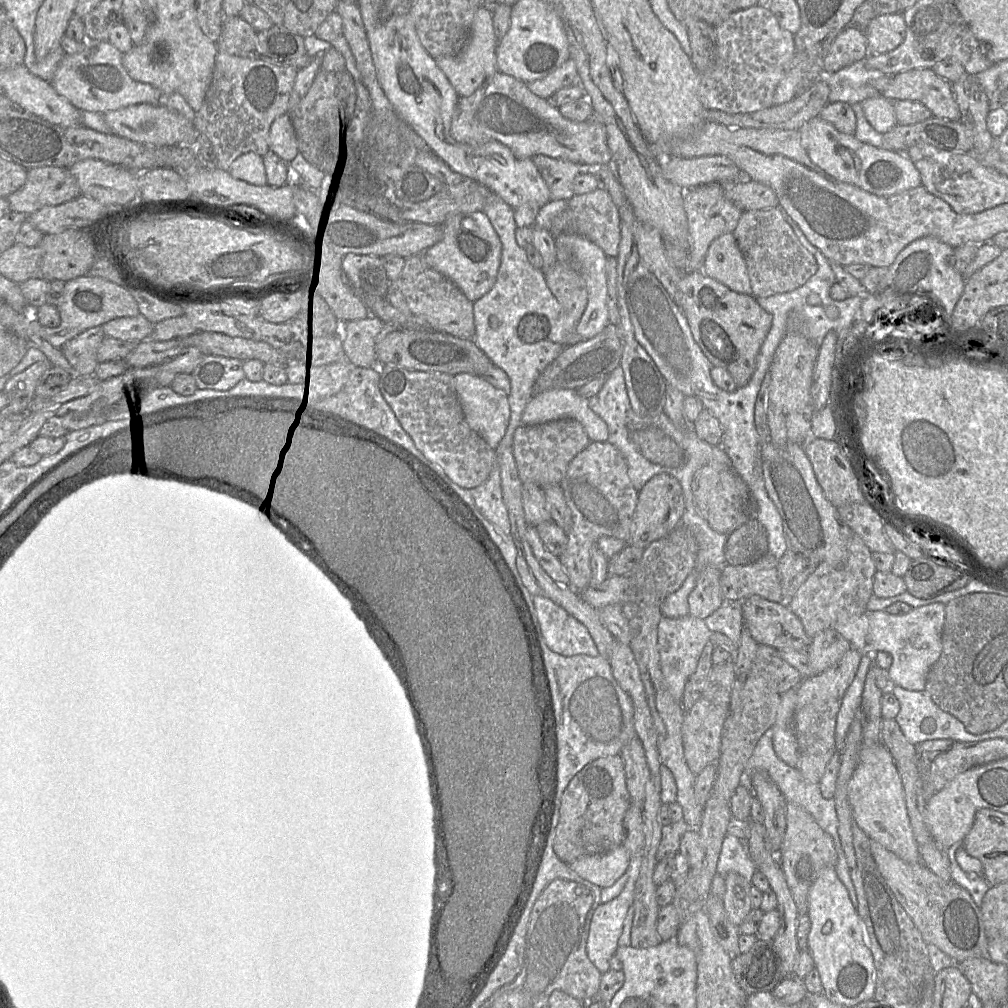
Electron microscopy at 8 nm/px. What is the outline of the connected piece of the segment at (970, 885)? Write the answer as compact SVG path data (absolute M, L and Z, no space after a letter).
M963 841L957 842L947 848L947 856L950 862L951 879L965 888L972 896L974 902L981 909L981 905L990 884L983 875L965 871L957 861L957 852L963 848Z

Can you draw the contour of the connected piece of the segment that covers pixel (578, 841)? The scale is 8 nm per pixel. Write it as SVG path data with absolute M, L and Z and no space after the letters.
M620 755L598 758L587 764L570 781L563 792L560 806L560 818L555 830L554 851L565 863L571 864L578 858L610 851L623 844L623 820L631 805L626 785L624 762Z

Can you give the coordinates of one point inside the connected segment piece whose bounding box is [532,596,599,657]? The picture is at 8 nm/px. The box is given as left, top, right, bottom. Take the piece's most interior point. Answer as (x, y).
(564, 634)

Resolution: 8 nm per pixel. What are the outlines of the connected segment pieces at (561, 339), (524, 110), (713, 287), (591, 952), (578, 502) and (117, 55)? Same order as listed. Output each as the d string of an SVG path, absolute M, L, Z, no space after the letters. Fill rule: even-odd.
M492 193L486 199L482 210L491 222L501 244L501 262L492 288L480 299L473 302L475 333L472 340L488 356L493 365L502 369L509 377L511 390L507 395L510 417L514 422L508 424L508 431L522 425L522 413L532 398L532 386L538 375L569 345L581 341L576 327L570 326L564 309L554 297L545 281L541 269L534 268L516 241L517 228L514 209L499 196ZM529 314L539 314L548 319L548 339L534 344L522 342L517 336L520 321Z
M499 70L472 95L459 97L450 132L457 142L465 144L479 144L495 140L507 146L519 159L532 159L533 156L542 154L578 163L586 168L595 168L612 161L607 145L606 129L600 120L595 119L594 116L584 122L566 119L560 114L558 108L551 106L546 99L533 94L527 88L526 83Z
M694 271L683 275L678 284L681 293L680 309L685 315L692 335L712 366L726 369L733 377L736 386L745 386L751 379L756 357L771 328L772 315L764 310L753 295L735 292L704 271Z
M642 854L631 856L626 870L627 881L621 893L595 910L586 945L590 961L604 974L610 969L610 960L619 947L625 916L633 904L636 881L640 874Z
M590 442L569 463L559 486L572 515L572 526L567 532L567 545L559 560L566 571L570 586L577 592L583 591L591 579L591 549L603 536L615 537L629 543L633 514L637 504L638 491L628 476L627 463L621 452L605 442Z
M107 41L89 42L81 52L64 56L51 84L81 111L105 113L134 104L157 105L163 101L166 96L158 88L129 76L122 63L123 54Z

